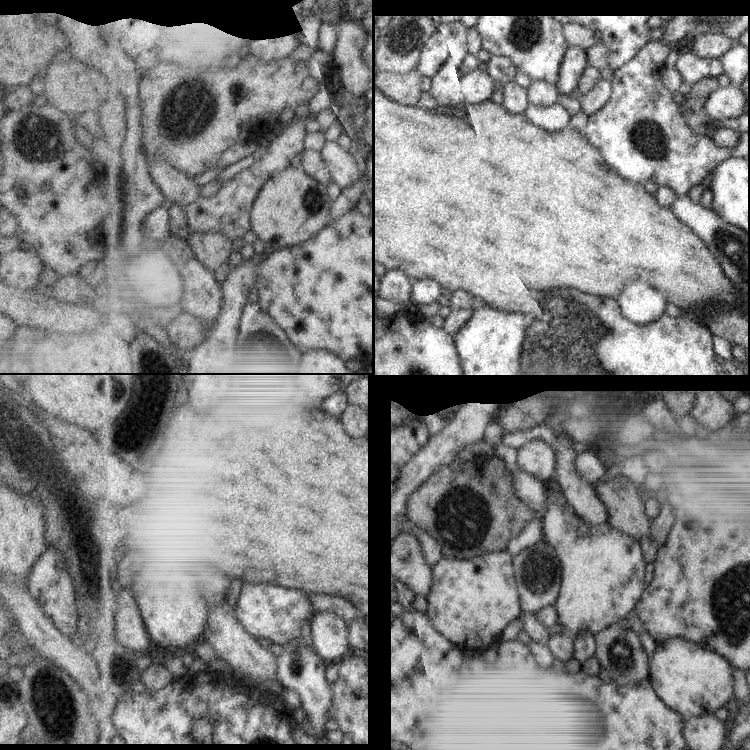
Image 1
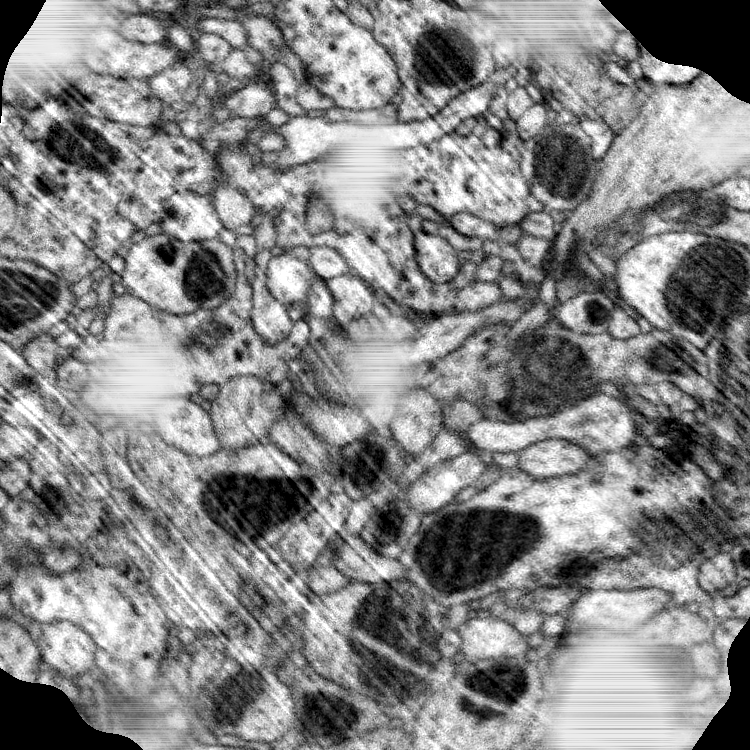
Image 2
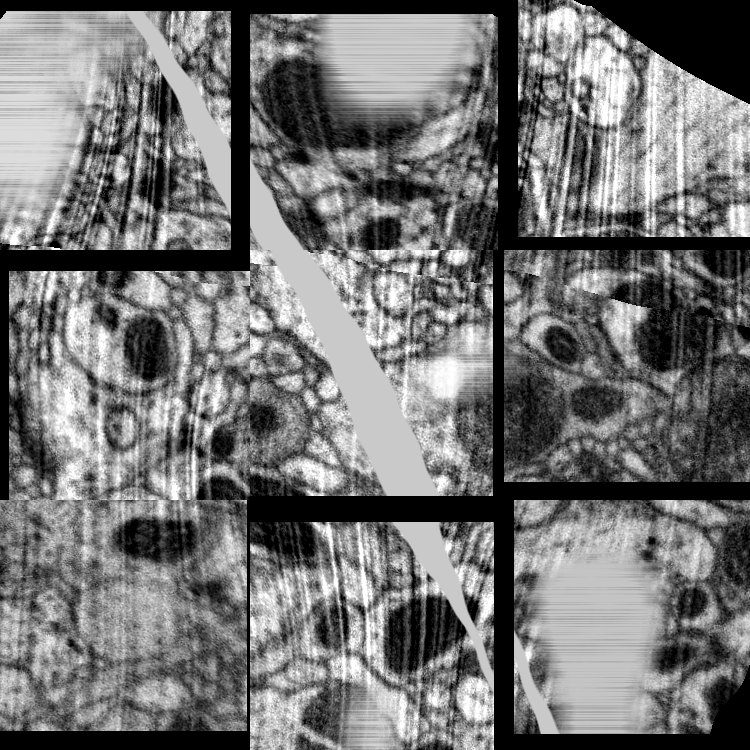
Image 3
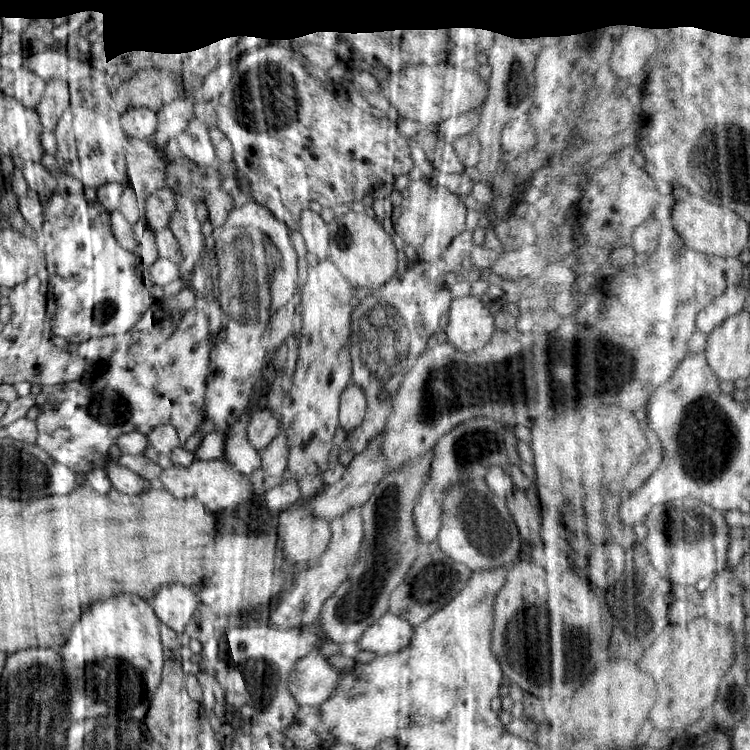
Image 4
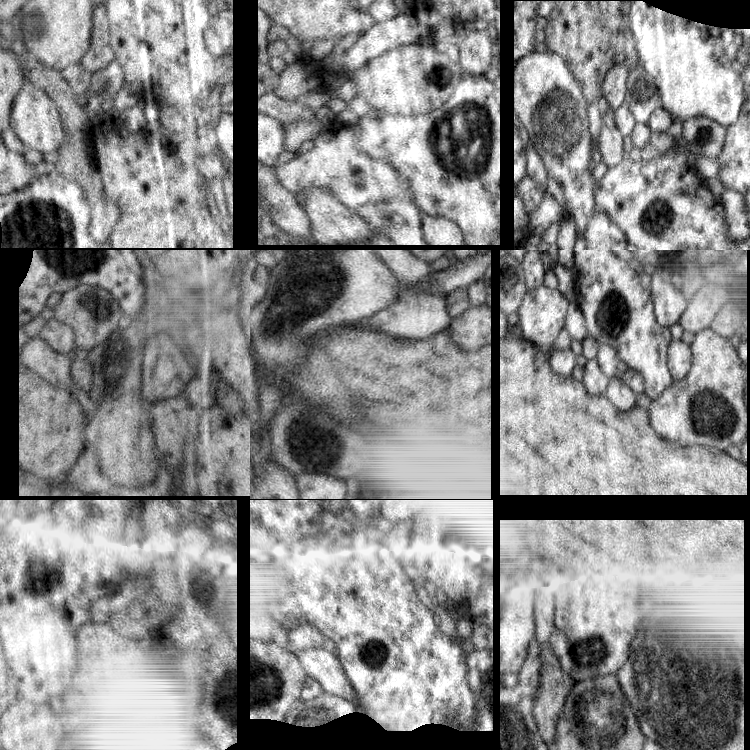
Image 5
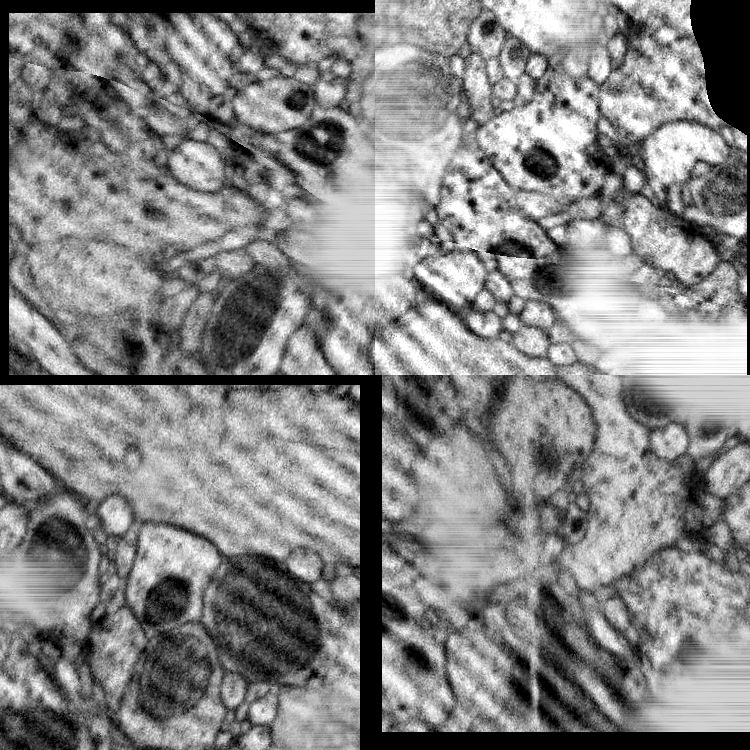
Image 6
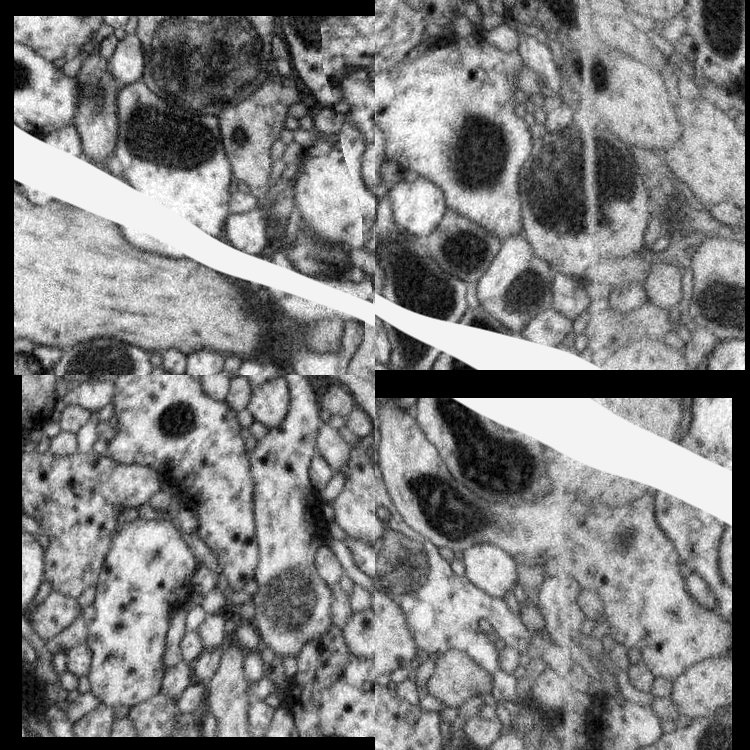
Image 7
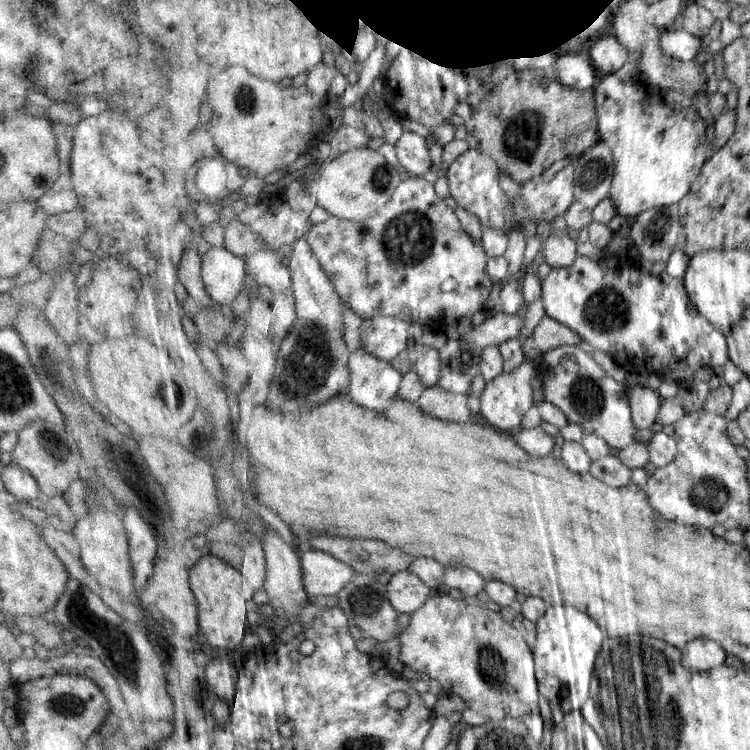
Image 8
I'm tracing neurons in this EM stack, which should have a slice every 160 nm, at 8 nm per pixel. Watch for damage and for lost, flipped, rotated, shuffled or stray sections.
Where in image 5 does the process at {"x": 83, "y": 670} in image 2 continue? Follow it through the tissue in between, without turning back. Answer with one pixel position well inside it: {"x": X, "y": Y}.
{"x": 34, "y": 119}

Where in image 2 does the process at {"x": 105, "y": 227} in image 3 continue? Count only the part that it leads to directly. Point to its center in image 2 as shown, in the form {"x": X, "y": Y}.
{"x": 237, "y": 210}

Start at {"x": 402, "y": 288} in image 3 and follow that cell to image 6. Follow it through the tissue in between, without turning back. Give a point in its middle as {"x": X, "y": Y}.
{"x": 456, "y": 276}

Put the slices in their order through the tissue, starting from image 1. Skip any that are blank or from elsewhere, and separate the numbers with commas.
1, 8, 5, 6, 4, 7, 2, 3

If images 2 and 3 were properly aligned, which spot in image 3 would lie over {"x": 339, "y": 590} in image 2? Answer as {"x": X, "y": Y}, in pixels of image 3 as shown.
{"x": 293, "y": 687}

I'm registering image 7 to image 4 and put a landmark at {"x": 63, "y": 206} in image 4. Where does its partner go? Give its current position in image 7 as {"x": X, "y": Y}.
{"x": 119, "y": 665}

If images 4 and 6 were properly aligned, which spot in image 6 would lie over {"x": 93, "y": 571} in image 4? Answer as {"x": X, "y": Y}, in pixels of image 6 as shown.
{"x": 195, "y": 482}

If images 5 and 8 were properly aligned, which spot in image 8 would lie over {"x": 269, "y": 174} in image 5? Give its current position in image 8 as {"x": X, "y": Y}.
{"x": 228, "y": 320}

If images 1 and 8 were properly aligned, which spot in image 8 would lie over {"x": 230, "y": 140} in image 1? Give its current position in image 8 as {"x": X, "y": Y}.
{"x": 293, "y": 155}

